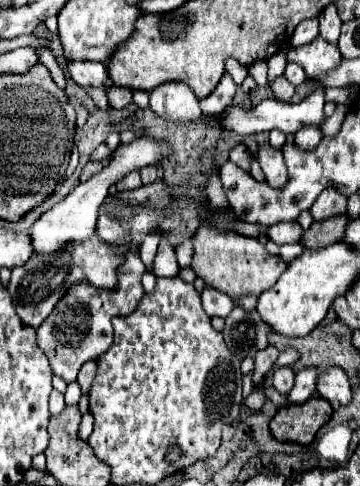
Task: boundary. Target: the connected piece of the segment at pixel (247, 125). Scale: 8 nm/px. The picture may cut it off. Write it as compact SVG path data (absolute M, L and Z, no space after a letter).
M318 88L313 94L309 94L307 98L303 98L297 104L285 104L281 100L269 98L269 100L259 102L251 110L243 110L243 108L235 106L235 108L231 108L227 112L227 116L221 116L221 126L229 128L229 130L233 130L233 132L237 132L241 136L249 136L249 134L255 134L255 132L269 132L273 128L279 128L285 134L295 134L295 132L299 132L305 126L323 128L323 122L327 118L325 112L323 112L323 108L325 108L324 89Z

